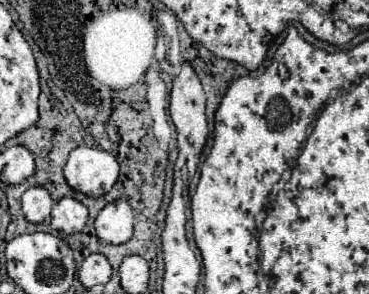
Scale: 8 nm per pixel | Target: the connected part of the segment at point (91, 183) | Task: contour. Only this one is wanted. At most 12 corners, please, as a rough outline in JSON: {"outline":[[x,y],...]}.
{"outline":[[77,147],[67,183],[85,195],[107,193],[117,159],[99,147]]}

